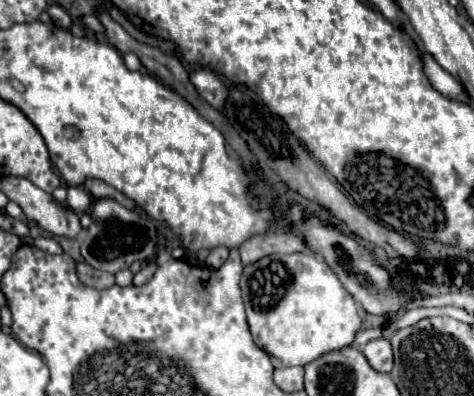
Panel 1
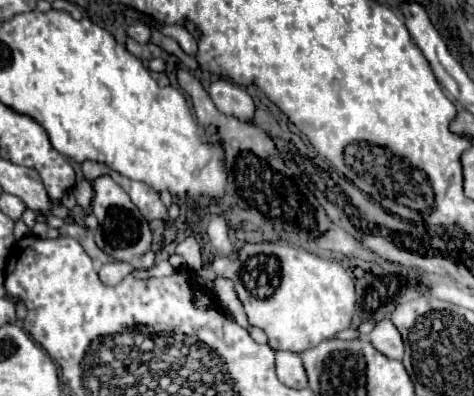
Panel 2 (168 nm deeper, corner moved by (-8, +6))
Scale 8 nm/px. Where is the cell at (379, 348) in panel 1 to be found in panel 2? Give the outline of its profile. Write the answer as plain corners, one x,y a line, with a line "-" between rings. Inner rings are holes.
390,319
380,321
374,331
368,335
368,341
388,359
402,359
404,355
404,343
398,333
398,329
392,325

